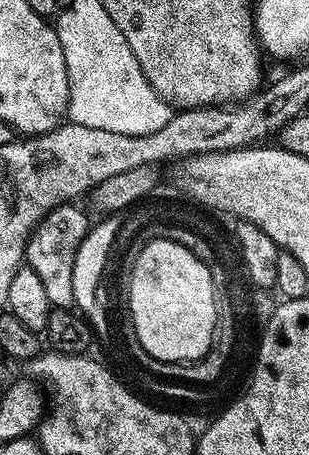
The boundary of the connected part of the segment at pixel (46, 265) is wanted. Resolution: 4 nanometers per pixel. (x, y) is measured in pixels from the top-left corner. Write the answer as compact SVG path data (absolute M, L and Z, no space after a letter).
M77 204L58 205L50 210L41 221L35 225L30 237L26 240L25 264L36 275L40 275L40 283L44 283L44 291L48 291L51 306L68 309L75 304L72 291L72 271L75 266L76 251L84 239L88 222L77 209Z

